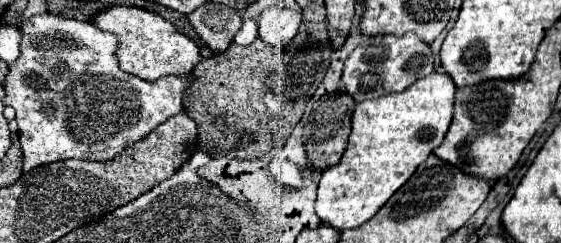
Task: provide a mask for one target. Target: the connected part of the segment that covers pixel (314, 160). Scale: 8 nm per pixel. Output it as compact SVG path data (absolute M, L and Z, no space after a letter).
M335 91L329 93L325 97L321 97L319 101L313 103L313 111L309 115L309 121L305 125L305 133L303 133L303 141L305 141L305 151L307 157L311 159L311 165L315 169L327 169L331 165L337 165L345 147L347 147L347 139L349 139L349 131L351 131L351 115L355 109L355 101L351 95L347 95L345 91Z

